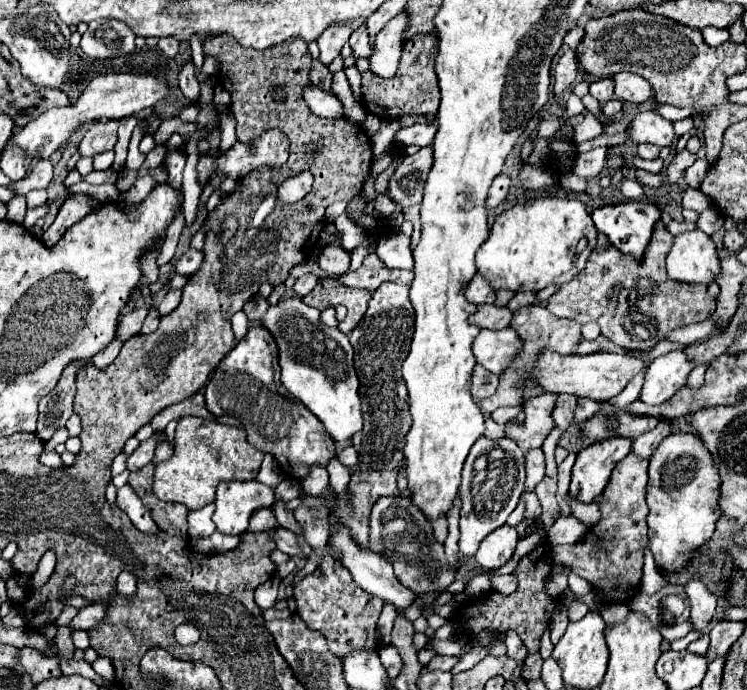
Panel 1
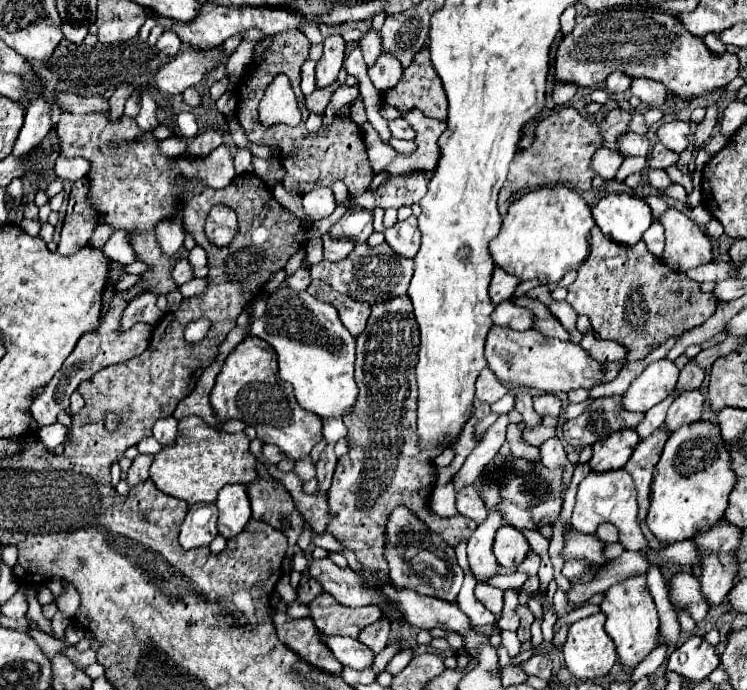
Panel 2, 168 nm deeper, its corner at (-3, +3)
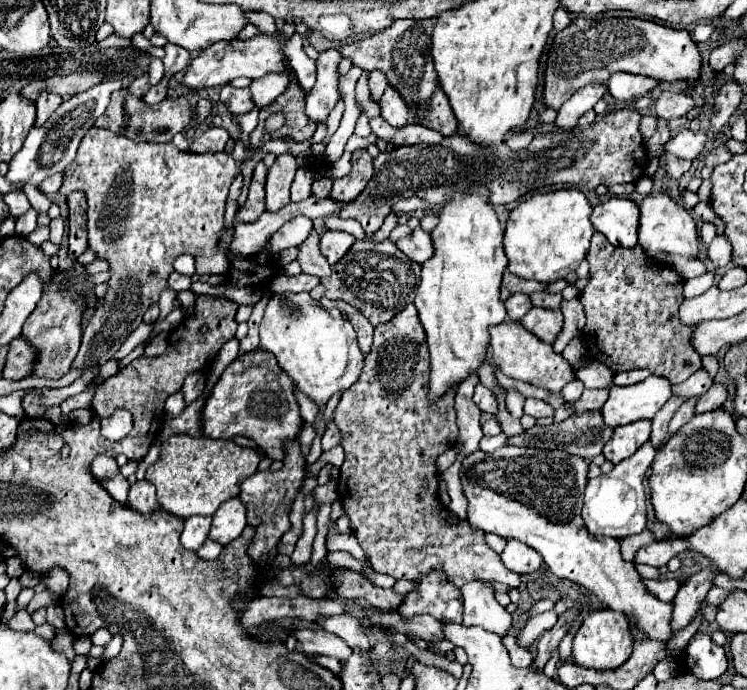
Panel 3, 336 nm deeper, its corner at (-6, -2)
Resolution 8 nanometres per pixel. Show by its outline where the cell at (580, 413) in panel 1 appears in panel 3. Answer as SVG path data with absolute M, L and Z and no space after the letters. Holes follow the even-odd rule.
M573 379L571 383L567 383L563 389L561 389L561 395L563 395L563 399L565 401L575 401L575 399L579 399L579 395L583 393L583 383L579 381L579 379Z

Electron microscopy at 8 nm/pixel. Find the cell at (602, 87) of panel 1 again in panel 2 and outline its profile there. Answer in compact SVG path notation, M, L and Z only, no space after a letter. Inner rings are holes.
M614 72L612 76L606 78L606 92L608 94L620 94L620 92L626 92L628 86L630 86L632 78L626 76L624 72Z

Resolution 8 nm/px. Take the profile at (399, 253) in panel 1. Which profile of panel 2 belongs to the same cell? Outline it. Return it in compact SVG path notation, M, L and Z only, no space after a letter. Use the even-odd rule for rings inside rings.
M410 216L404 222L396 222L392 228L384 230L386 244L404 258L414 258L420 248L420 230L416 218Z

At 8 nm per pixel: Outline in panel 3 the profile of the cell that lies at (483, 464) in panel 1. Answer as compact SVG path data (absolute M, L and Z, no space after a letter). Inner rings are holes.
M471 581L467 583L467 587L461 589L461 595L465 605L463 625L477 625L485 631L497 633L499 637L505 637L509 633L513 617L495 601L491 587L487 587L483 581Z

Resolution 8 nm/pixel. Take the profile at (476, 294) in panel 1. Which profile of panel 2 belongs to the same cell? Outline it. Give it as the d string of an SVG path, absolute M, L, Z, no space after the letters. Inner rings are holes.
M494 268L492 272L492 280L490 280L490 286L488 286L488 294L490 294L490 300L492 304L500 304L502 300L508 300L512 298L516 286L518 286L518 278L512 278L508 272L504 272L502 268Z

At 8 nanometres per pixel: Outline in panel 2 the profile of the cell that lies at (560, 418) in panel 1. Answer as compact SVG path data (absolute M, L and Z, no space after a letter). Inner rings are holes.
M542 394L538 398L534 398L534 410L538 412L538 416L562 416L564 408L562 408L562 400L556 394Z

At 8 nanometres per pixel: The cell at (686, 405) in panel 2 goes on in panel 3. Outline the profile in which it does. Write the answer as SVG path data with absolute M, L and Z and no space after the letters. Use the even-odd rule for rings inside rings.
M715 381L711 385L711 389L701 395L701 399L697 403L697 413L719 409L727 401L727 397L729 397L729 385L721 383L721 381Z

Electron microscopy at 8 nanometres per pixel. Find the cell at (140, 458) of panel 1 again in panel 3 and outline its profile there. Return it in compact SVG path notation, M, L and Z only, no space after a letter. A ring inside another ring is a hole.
M135 481L129 491L129 507L139 511L141 515L151 515L155 509L159 509L157 497L155 497L155 487L147 481Z

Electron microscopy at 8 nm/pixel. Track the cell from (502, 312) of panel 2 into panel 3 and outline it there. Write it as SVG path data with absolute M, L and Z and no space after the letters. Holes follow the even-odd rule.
M533 307L523 317L523 327L529 329L531 333L535 333L541 341L553 343L563 329L563 313L561 313L561 309Z

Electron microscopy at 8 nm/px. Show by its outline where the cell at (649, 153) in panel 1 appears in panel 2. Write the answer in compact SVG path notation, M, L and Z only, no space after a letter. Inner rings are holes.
M660 142L654 144L654 148L648 156L648 166L650 168L668 168L670 164L676 164L676 162L678 162L678 154L664 148Z

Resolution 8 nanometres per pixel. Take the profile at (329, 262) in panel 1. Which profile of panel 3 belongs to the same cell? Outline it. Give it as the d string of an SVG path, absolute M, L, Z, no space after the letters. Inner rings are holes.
M325 231L321 237L321 253L327 257L329 265L335 265L355 243L355 237L351 233L343 231Z

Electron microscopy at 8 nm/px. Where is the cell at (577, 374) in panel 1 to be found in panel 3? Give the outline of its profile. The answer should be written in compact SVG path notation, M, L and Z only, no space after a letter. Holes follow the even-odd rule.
M503 321L491 327L489 335L491 335L489 347L491 347L493 361L507 377L549 389L551 393L559 393L571 379L575 379L573 367L561 355L557 355L549 343L543 343L537 335L527 331L521 323Z

